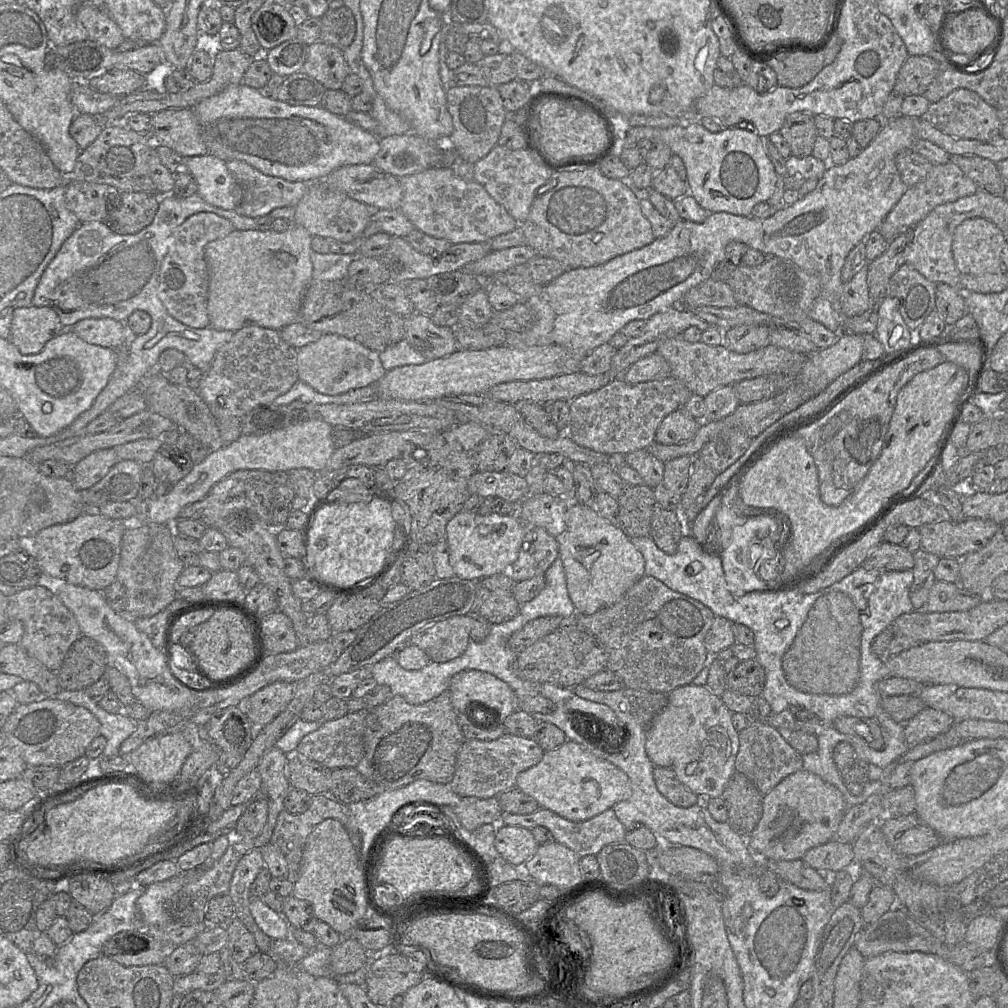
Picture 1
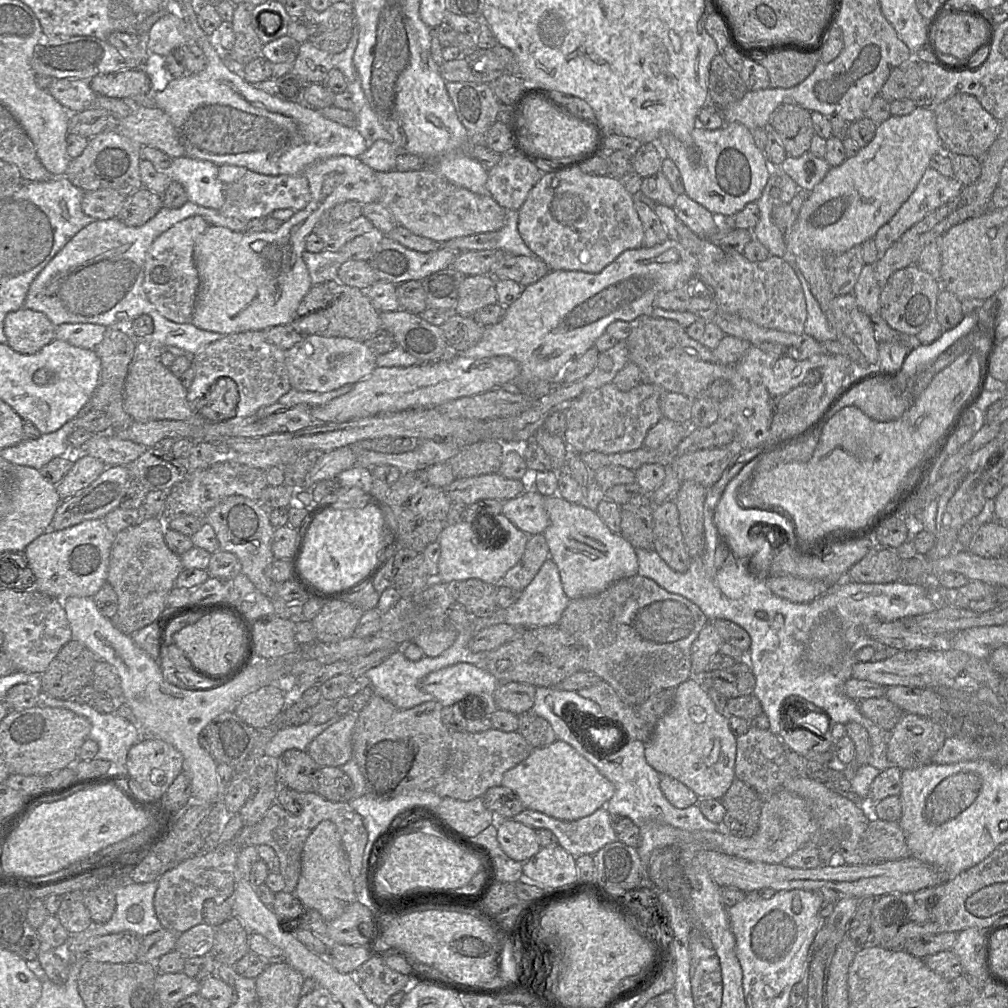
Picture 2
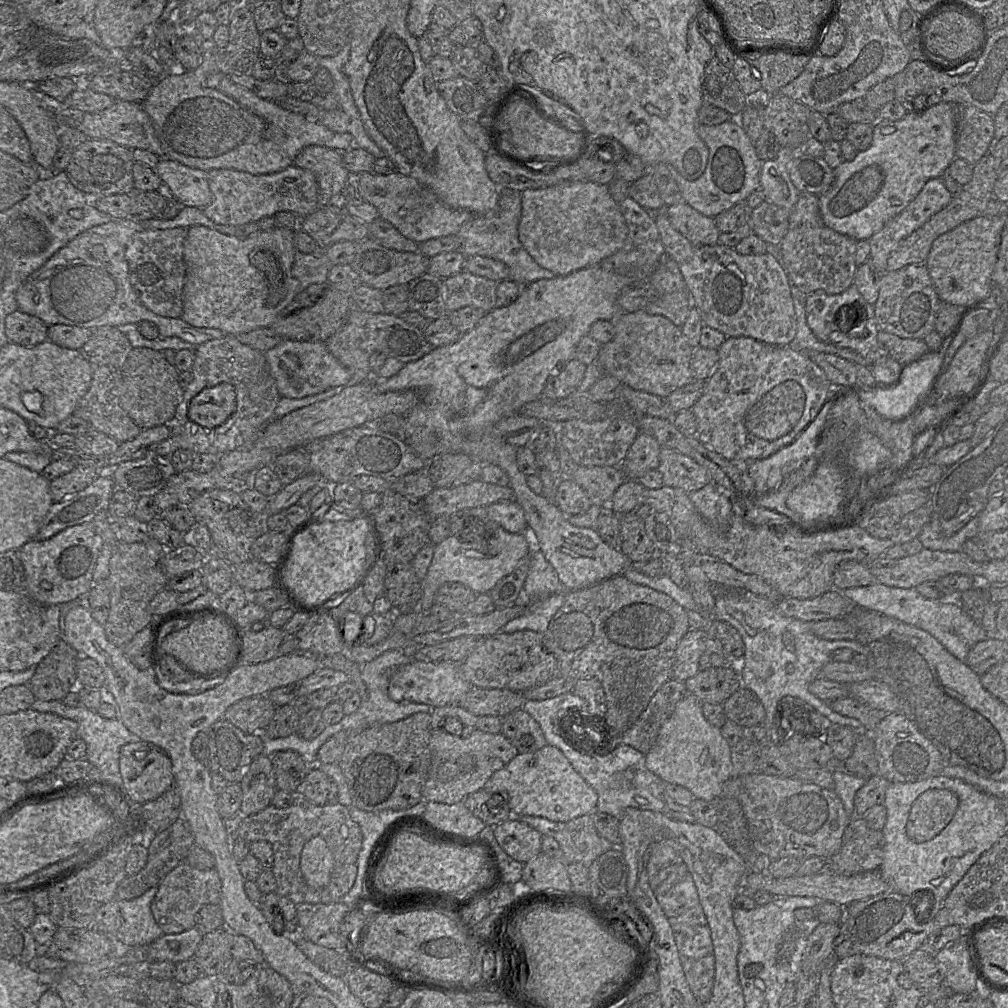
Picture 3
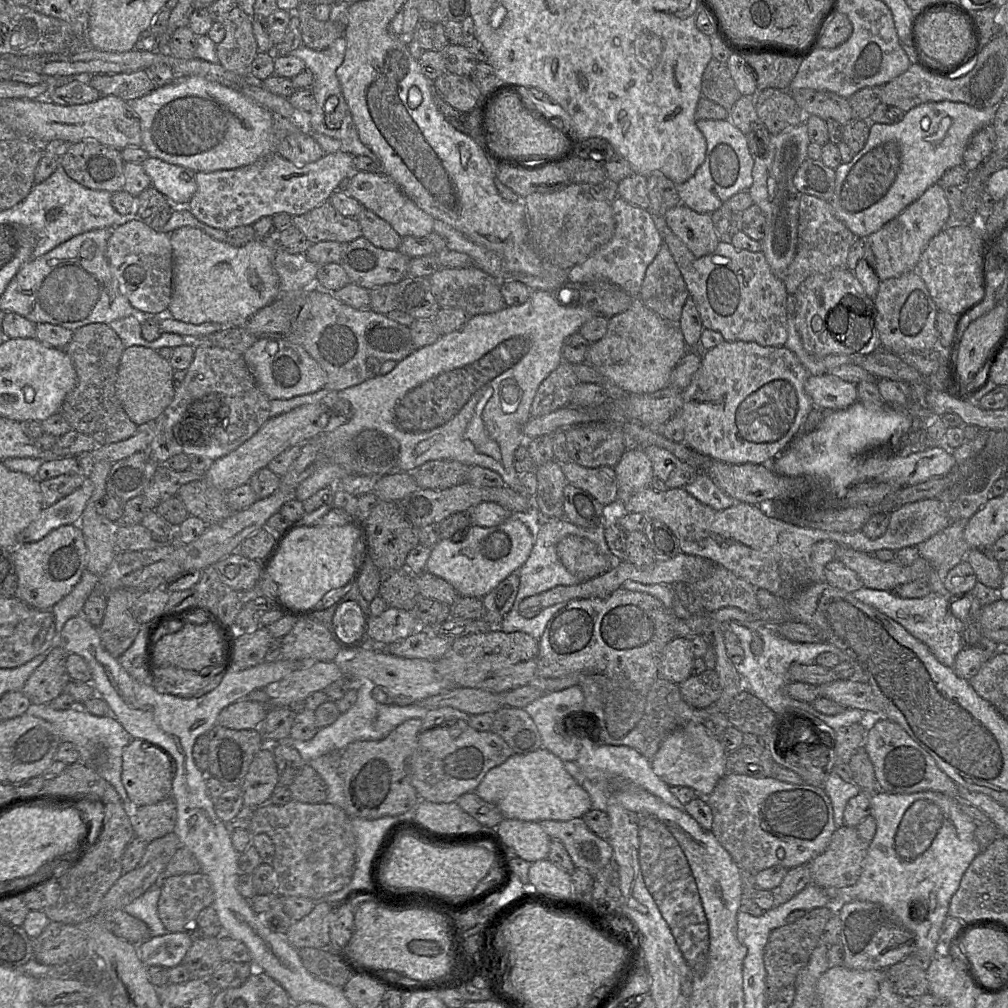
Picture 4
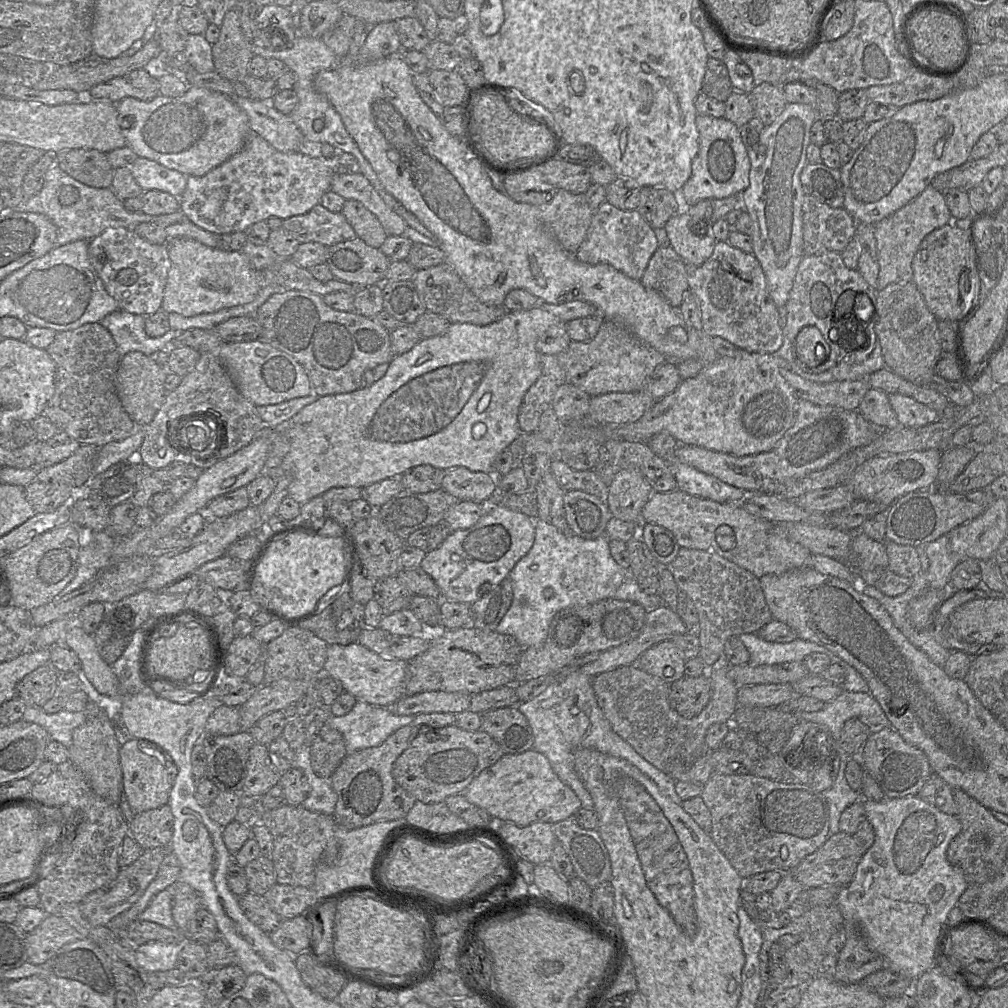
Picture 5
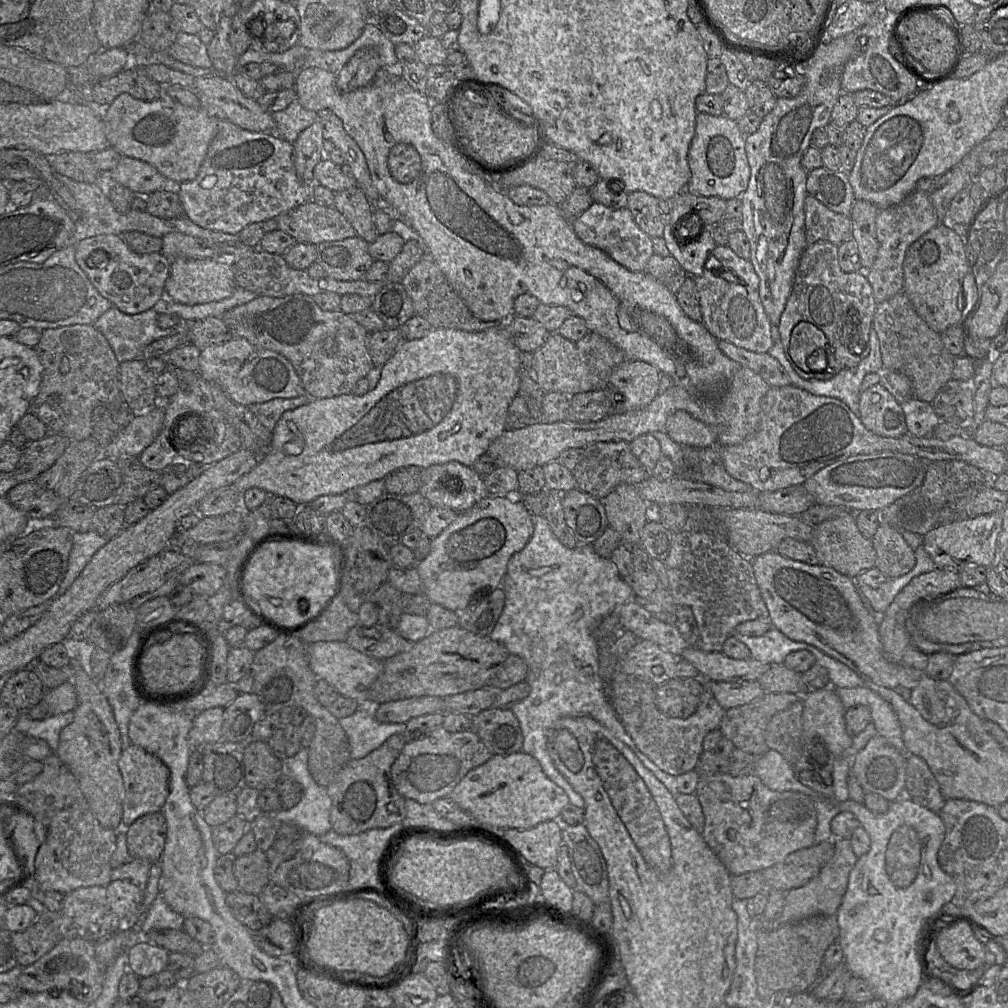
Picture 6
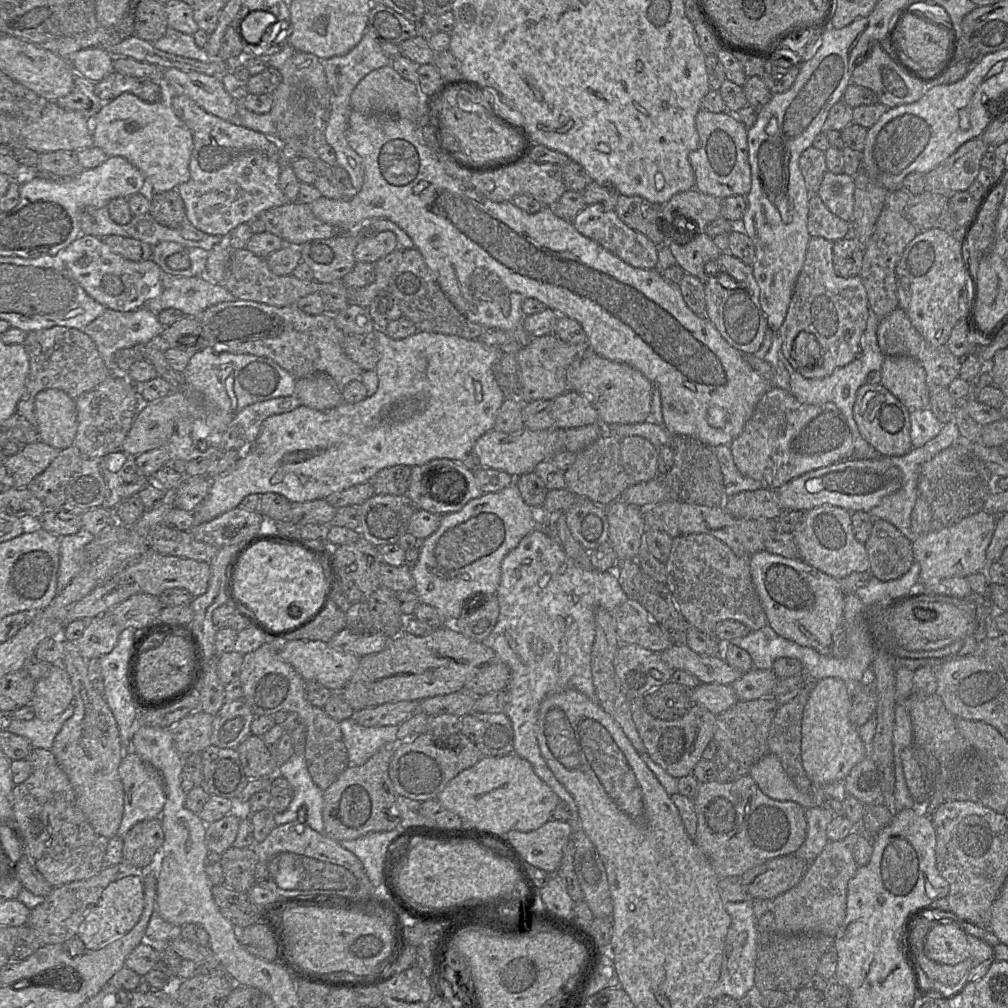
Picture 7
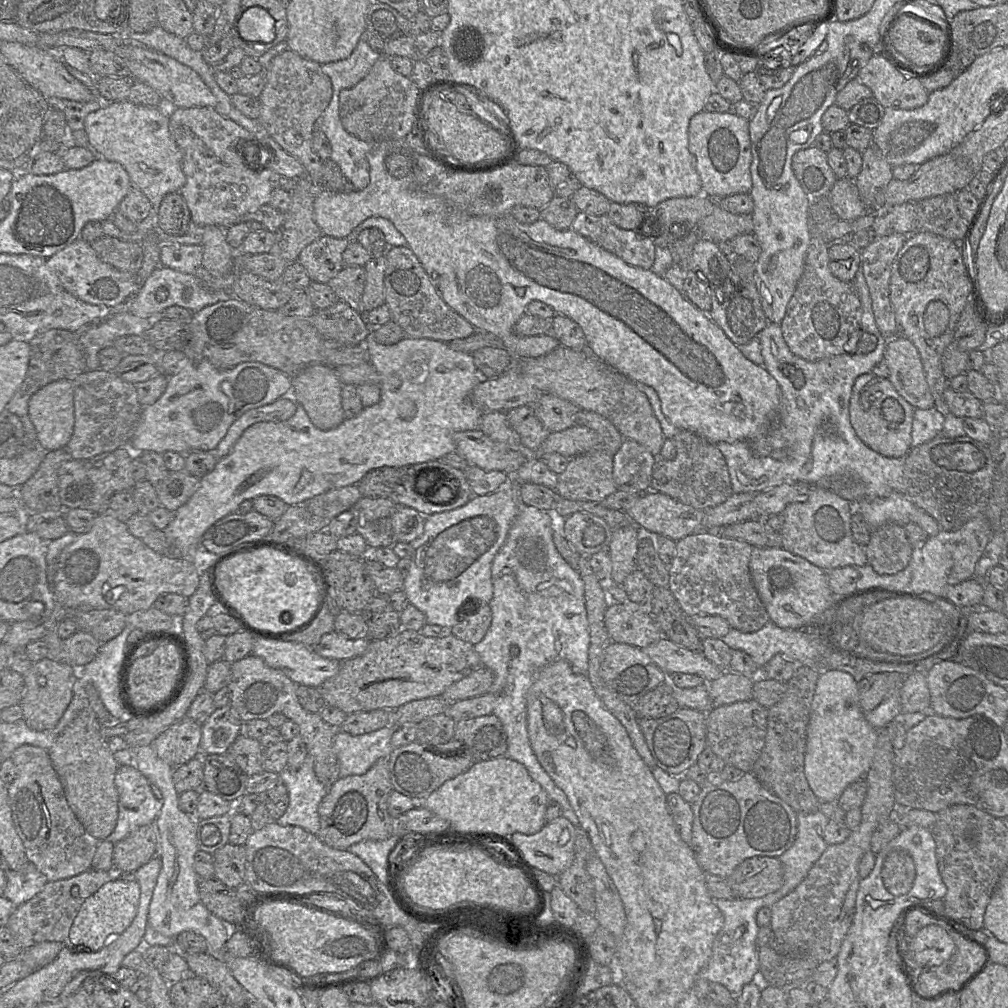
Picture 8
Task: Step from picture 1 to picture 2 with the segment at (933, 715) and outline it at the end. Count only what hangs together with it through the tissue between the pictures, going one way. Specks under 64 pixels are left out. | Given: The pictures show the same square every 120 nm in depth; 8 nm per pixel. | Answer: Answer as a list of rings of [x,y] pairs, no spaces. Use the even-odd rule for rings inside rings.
[[[905,713],[895,727],[889,731],[887,759],[901,770],[922,767],[932,763],[933,756],[946,740],[943,728],[929,717]]]

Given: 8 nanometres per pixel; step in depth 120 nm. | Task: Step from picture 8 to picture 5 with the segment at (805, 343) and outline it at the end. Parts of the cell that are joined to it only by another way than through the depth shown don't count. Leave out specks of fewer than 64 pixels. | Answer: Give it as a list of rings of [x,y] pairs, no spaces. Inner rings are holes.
[[[828,251],[822,254],[803,256],[797,268],[794,284],[785,305],[786,322],[782,328],[782,333],[783,342],[786,342],[787,340],[795,341],[795,337],[804,327],[816,327],[821,332],[825,342],[830,348],[830,352],[823,363],[815,368],[808,368],[808,373],[824,372],[840,363],[859,364],[869,357],[878,342],[874,330],[876,321],[876,292],[877,290],[869,286],[857,269],[853,270],[845,266],[841,253],[839,252]],[[848,290],[866,295],[871,301],[871,307],[873,305],[873,315],[870,322],[865,323],[864,329],[866,344],[868,345],[870,338],[870,345],[862,351],[847,351],[833,341],[833,322],[835,323],[833,317],[836,313],[837,300],[842,293]]]

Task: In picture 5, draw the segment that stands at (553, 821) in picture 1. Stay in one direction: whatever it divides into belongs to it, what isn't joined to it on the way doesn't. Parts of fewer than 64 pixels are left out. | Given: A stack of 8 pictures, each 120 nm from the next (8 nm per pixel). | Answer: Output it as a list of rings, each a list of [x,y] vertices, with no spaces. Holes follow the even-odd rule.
[[[569,817],[554,824],[553,832],[570,858],[575,876],[592,889],[610,880],[609,855],[596,830],[586,830]]]

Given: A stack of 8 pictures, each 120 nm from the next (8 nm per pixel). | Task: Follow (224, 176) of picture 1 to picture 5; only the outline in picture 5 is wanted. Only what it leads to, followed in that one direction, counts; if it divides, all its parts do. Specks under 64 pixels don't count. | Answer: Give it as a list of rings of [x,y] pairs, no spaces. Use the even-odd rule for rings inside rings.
[[[138,157],[129,168],[144,191],[160,190],[179,198],[186,188],[187,175],[154,160]]]

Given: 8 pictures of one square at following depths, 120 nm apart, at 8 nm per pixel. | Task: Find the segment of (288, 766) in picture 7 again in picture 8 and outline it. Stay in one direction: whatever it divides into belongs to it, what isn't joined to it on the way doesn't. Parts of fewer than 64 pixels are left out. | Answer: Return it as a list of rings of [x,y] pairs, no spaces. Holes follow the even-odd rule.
[[[306,756],[297,770],[285,768],[278,776],[287,788],[289,804],[285,813],[276,820],[280,826],[298,826],[317,835],[320,829],[318,806],[327,794],[327,788],[317,779],[312,756]]]

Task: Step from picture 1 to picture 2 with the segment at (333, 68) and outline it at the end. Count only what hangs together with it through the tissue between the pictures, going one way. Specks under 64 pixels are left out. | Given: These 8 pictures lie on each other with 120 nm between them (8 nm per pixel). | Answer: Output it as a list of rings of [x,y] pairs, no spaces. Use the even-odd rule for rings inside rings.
[[[306,41],[300,46],[300,50],[292,72],[301,76],[308,83],[321,84],[327,77],[329,71],[334,68],[332,55],[315,47]]]

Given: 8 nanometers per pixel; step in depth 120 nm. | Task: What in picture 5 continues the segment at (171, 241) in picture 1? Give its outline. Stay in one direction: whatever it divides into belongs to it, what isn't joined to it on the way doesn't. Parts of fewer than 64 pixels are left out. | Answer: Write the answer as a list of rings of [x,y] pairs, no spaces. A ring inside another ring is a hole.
[[[108,228],[89,241],[88,257],[102,279],[106,291],[117,301],[121,310],[148,316],[161,309],[170,269],[170,258],[166,244],[152,244],[137,235],[133,228]]]

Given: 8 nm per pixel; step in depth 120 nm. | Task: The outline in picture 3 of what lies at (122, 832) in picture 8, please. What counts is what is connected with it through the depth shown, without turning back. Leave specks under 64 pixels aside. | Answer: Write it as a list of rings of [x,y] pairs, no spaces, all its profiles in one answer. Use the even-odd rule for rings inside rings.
[[[143,740],[126,744],[121,748],[120,773],[124,790],[136,805],[143,805],[159,798],[175,785],[170,756],[157,745]]]

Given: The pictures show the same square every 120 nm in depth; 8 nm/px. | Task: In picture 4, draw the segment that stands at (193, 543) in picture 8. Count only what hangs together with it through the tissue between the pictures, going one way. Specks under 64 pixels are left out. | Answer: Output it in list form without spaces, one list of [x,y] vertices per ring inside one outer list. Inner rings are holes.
[[[533,290],[531,291],[527,301],[521,305],[505,306],[502,310],[495,313],[471,316],[461,329],[449,334],[441,335],[435,343],[416,349],[409,356],[401,361],[398,361],[396,367],[388,374],[383,376],[377,375],[375,377],[368,378],[361,384],[336,392],[338,398],[345,399],[350,403],[351,419],[347,423],[332,430],[325,430],[317,436],[319,447],[321,449],[319,465],[307,479],[305,479],[296,487],[296,499],[304,502],[317,491],[325,487],[335,487],[336,483],[340,479],[348,475],[357,475],[352,474],[352,453],[350,449],[350,442],[361,431],[366,429],[380,431],[395,438],[398,441],[400,452],[396,467],[397,470],[413,472],[428,461],[456,460],[468,466],[480,466],[493,470],[501,476],[506,486],[510,487],[519,494],[526,495],[520,481],[520,475],[523,474],[518,474],[514,468],[514,453],[520,445],[524,444],[523,426],[530,419],[530,409],[533,399],[536,395],[539,385],[563,361],[562,346],[566,338],[578,332],[581,326],[595,315],[598,314],[589,304],[577,302],[570,305],[565,305],[556,299],[554,292]]]

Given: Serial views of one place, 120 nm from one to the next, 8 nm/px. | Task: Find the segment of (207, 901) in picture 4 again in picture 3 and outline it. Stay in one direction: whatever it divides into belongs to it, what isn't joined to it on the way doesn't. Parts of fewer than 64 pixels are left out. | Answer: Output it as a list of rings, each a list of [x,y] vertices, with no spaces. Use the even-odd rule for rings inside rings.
[[[185,861],[168,873],[158,887],[151,911],[164,934],[181,933],[195,927],[195,916],[200,909],[207,904],[219,904],[221,900],[222,883],[215,868],[200,870]]]

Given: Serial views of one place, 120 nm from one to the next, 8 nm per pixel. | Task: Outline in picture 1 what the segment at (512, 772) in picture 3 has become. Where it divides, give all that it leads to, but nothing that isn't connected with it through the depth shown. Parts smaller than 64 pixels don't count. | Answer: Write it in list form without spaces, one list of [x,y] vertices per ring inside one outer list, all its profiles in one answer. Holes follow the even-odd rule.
[[[569,740],[554,750],[545,751],[538,764],[517,776],[515,787],[534,798],[539,808],[548,809],[573,822],[589,820],[612,809],[614,805],[629,799],[632,795],[631,783],[626,773],[612,763],[596,757],[578,743]]]

